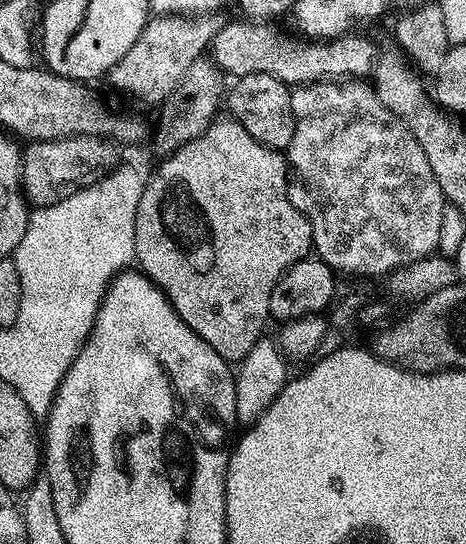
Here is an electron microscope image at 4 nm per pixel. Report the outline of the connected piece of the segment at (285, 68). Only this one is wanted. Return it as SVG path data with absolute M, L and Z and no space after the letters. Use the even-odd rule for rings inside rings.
M242 23L226 25L217 30L212 42L212 60L231 78L246 77L249 73L267 73L291 87L337 82L339 79L366 79L374 69L378 49L366 37L343 35L325 43L293 41L282 38L269 24ZM314 44L314 45L309 45Z

